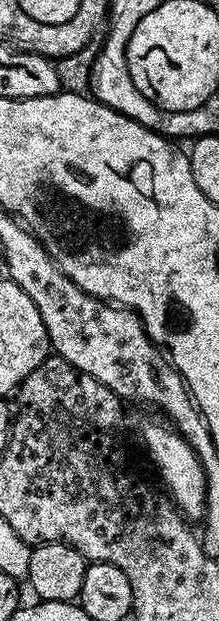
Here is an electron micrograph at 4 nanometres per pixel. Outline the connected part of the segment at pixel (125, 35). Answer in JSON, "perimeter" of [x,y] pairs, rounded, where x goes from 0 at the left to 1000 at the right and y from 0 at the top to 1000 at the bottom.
{"perimeter":[[[493,32],[493,43],[479,47],[484,60],[457,64],[447,92],[429,101],[429,118],[411,121],[425,159],[452,161],[475,171],[566,184],[594,193],[639,196],[676,209],[721,213],[735,219],[799,222],[877,222],[877,177],[836,180],[772,180],[721,174],[639,145],[621,145],[621,132],[603,132],[603,119],[584,119],[584,100],[575,82],[584,68],[603,68],[603,48],[621,48],[621,35],[584,32]]]}

